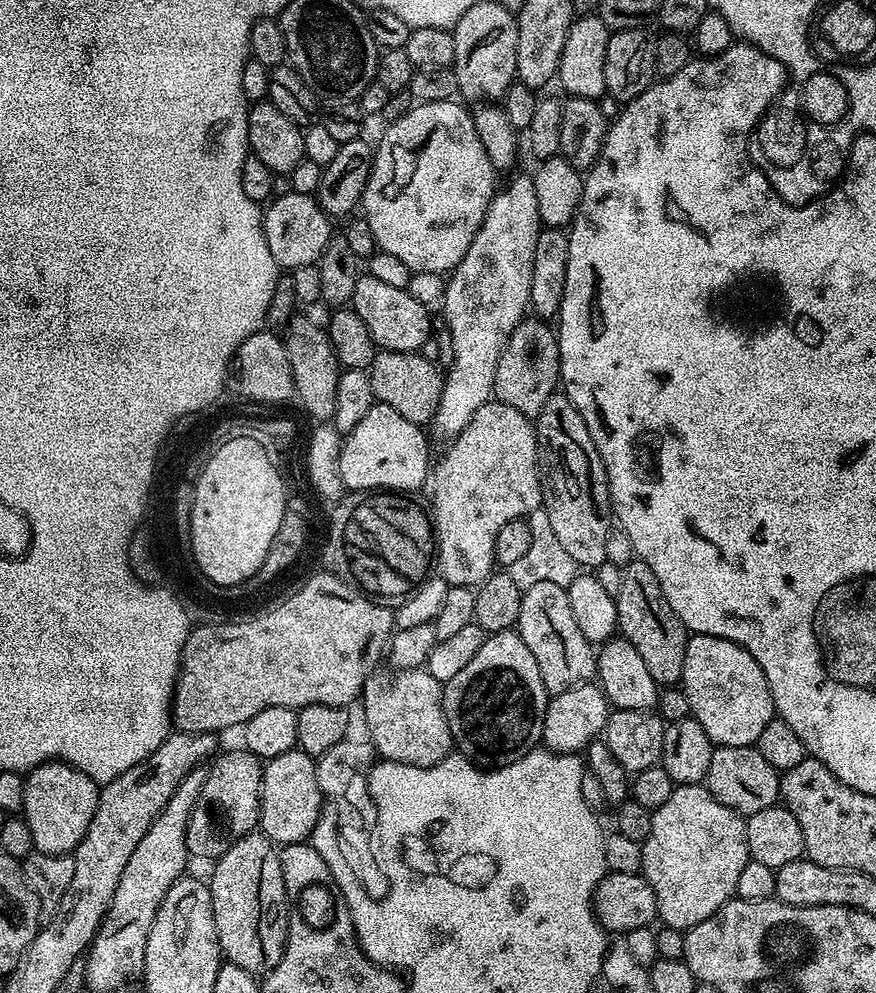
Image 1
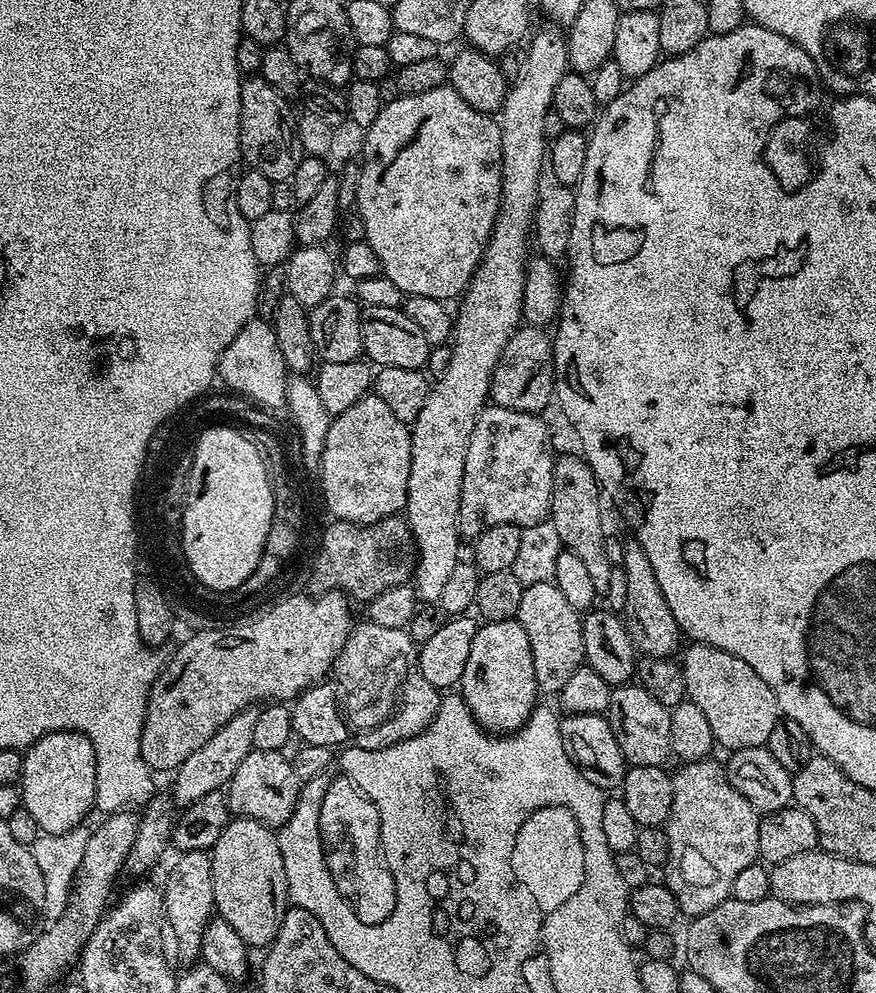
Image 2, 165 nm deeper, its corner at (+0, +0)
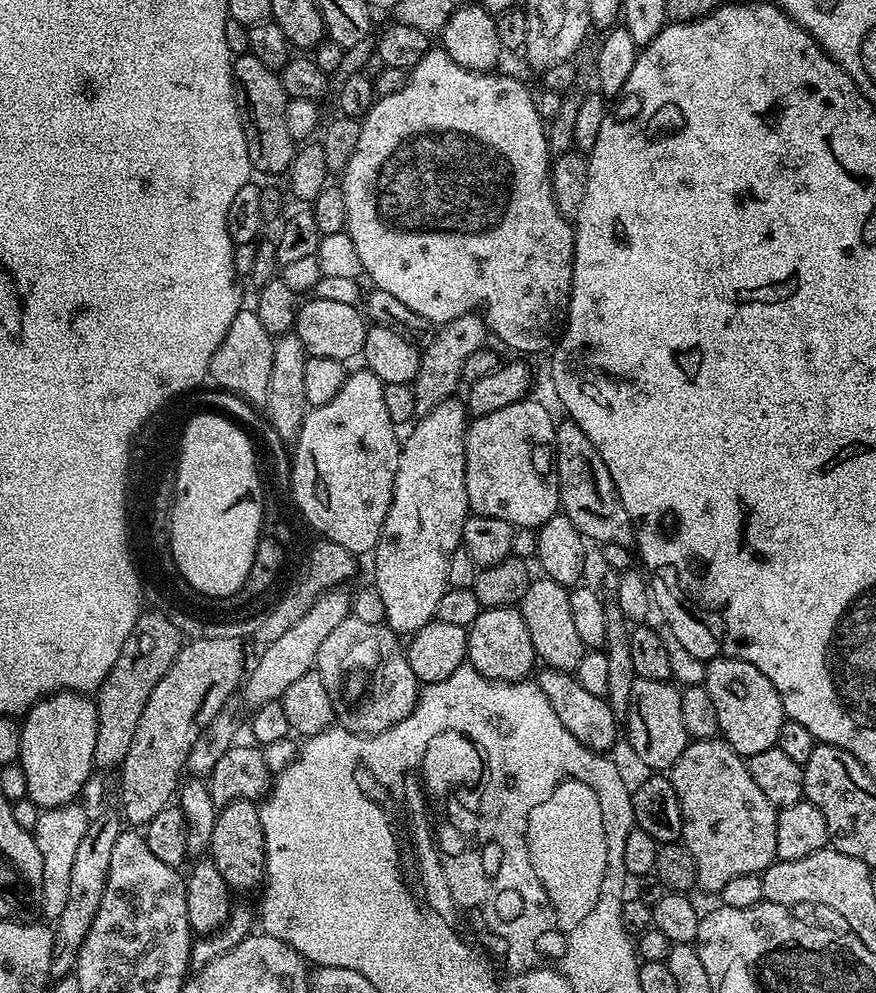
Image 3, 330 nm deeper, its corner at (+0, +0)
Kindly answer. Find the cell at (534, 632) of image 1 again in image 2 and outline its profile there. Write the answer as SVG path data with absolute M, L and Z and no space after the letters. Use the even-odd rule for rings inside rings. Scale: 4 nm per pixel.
M552 580L537 582L525 587L522 602L518 602L516 619L530 638L530 654L534 654L534 678L541 693L559 694L562 686L570 682L574 670L584 663L582 642L582 616L570 602L566 602L562 590Z

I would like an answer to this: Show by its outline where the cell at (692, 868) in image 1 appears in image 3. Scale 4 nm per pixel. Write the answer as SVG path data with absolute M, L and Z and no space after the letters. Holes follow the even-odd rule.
M722 738L692 740L670 769L670 779L682 806L684 835L682 843L690 850L696 867L697 885L712 894L719 894L722 886L738 874L759 874L776 860L778 846L777 807L758 790L750 778L745 757L739 756Z

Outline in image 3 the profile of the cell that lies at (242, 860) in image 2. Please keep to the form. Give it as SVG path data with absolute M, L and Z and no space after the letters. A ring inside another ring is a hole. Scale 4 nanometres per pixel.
M235 800L223 805L216 813L214 834L210 838L210 859L218 866L218 874L226 878L229 889L236 892L252 892L265 883L264 874L264 835L260 822L260 810L255 800Z

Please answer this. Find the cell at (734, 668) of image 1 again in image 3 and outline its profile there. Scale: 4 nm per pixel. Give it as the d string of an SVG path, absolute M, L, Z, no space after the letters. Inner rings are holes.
M715 656L704 665L703 685L718 714L719 735L739 756L747 758L777 747L780 727L786 719L784 707L778 690L774 690L770 678L758 666L733 656Z

